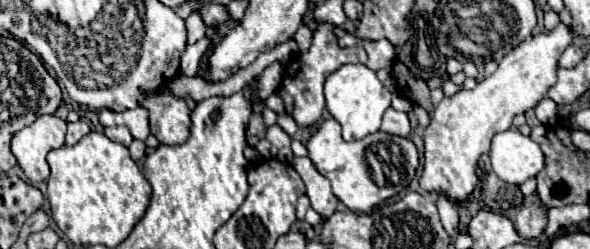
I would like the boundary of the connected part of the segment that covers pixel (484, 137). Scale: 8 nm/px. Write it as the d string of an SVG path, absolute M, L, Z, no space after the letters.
M560 23L550 33L534 35L514 47L498 65L498 69L482 79L474 89L460 89L452 97L444 97L432 113L430 125L424 129L424 173L420 187L430 193L442 193L450 201L464 201L480 183L476 175L478 159L490 153L492 135L512 127L514 115L532 111L546 91L556 83L558 59L572 43L574 33Z

